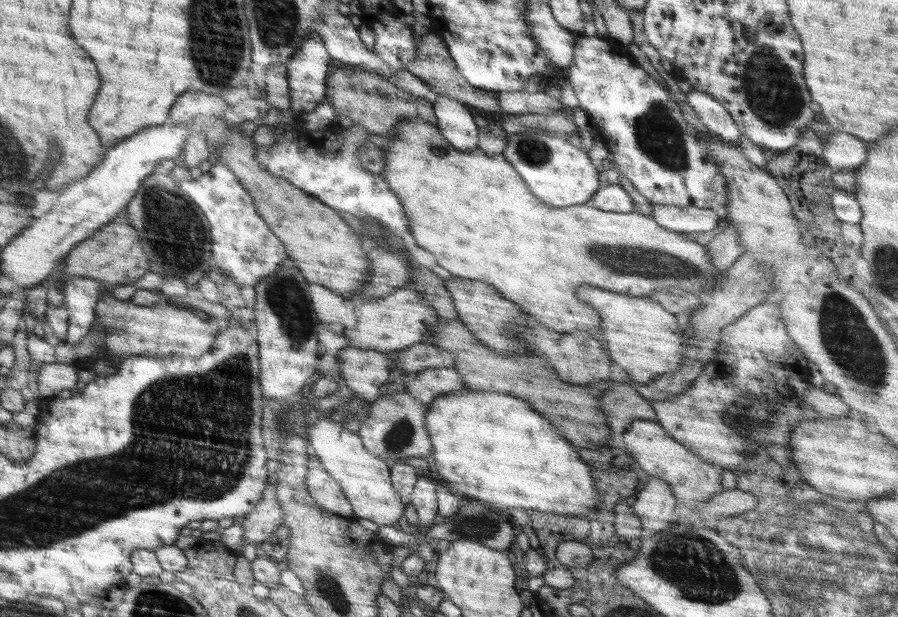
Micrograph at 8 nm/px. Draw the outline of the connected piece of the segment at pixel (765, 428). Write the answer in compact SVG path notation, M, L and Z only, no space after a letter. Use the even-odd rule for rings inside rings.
M710 362L704 370L693 380L693 383L681 394L666 400L648 400L651 407L655 411L655 420L663 426L666 432L675 438L680 444L688 447L694 454L697 454L706 462L712 463L719 468L726 468L736 471L738 464L745 460L744 453L753 453L760 462L767 461L769 454L766 448L771 444L777 444L791 450L790 437L794 427L801 422L814 420L818 418L816 412L811 406L808 406L803 398L798 398L792 394L792 398L778 398L776 400L766 400L766 406L762 402L758 402L754 396L750 398L750 422L748 422L748 398L746 398L746 390L738 388L738 386L728 386L724 382L724 378L714 378L714 372L718 370L713 362ZM734 400L734 410L732 410L732 420L728 418L728 406Z

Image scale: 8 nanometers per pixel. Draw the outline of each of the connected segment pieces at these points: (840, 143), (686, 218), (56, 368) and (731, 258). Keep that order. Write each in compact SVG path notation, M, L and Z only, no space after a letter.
M833 132L823 146L822 156L832 172L855 170L866 158L866 142L852 134Z
M651 204L649 214L662 228L672 232L688 232L690 234L706 234L717 227L720 212L695 206L674 206L667 204Z
M56 362L41 366L38 377L39 397L57 396L64 389L74 389L78 382L78 371L74 364Z
M726 227L726 230L718 233L707 242L707 251L711 256L711 263L718 270L729 269L744 252L740 250L740 239L736 230Z

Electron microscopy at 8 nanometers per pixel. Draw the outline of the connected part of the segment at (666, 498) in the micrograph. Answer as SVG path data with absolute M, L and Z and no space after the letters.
M650 477L644 488L631 499L633 513L640 518L645 536L654 536L672 526L675 521L676 498L670 485Z

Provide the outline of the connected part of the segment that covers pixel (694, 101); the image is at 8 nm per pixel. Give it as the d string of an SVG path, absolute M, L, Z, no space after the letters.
M694 88L685 95L700 122L710 132L719 136L723 141L738 144L738 140L742 136L738 125L734 123L724 106L716 101L716 98Z

